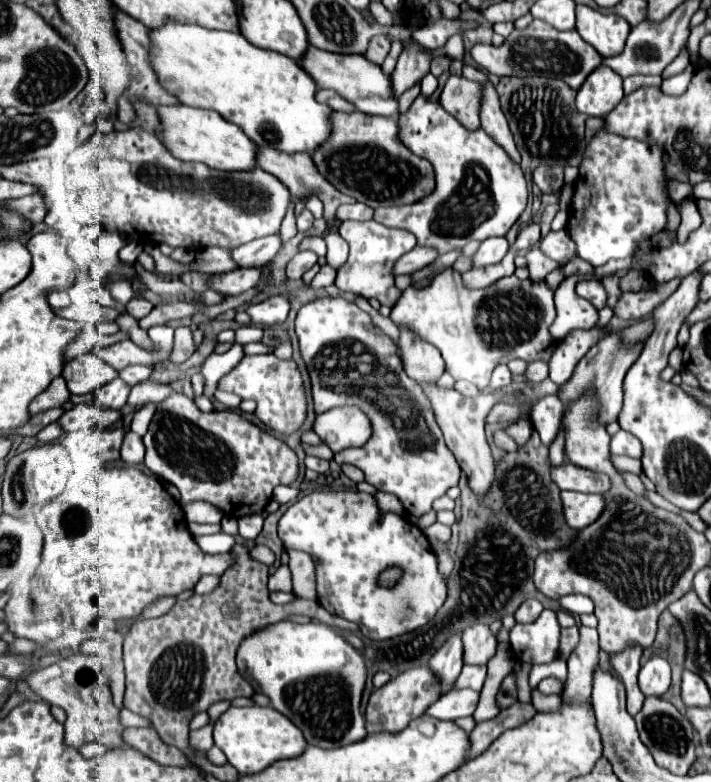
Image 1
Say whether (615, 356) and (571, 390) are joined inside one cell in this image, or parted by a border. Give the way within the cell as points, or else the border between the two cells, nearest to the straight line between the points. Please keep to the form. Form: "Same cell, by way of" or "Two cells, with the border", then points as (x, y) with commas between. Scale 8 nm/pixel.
Same cell, by way of (606, 358)

